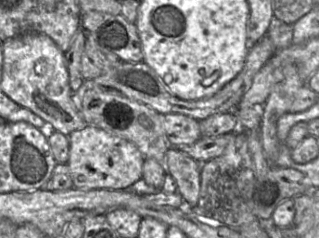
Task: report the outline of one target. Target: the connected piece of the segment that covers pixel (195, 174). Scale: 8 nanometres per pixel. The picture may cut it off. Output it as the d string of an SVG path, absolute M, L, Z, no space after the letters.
M175 147L166 153L167 173L177 184L177 193L192 207L196 206L200 195L200 162Z

